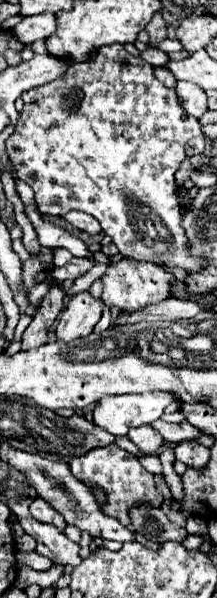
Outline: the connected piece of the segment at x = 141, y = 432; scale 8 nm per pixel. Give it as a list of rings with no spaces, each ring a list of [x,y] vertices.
[[[142,425],[142,427],[136,427],[136,429],[130,429],[128,433],[128,439],[138,445],[144,453],[152,455],[158,447],[162,447],[164,439],[162,435],[152,427],[152,425]]]

